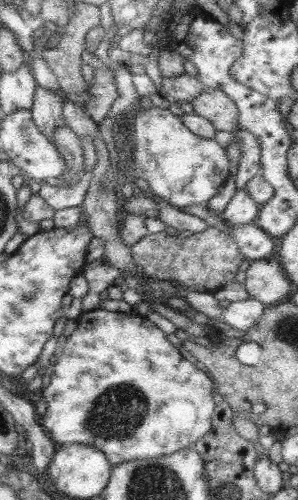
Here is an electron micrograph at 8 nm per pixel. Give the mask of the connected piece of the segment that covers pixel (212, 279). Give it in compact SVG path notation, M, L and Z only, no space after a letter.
M207 227L200 233L180 236L168 236L164 231L147 233L129 246L129 250L132 263L138 267L144 278L174 281L192 291L209 294L234 280L238 265L245 259L230 234L212 227Z

